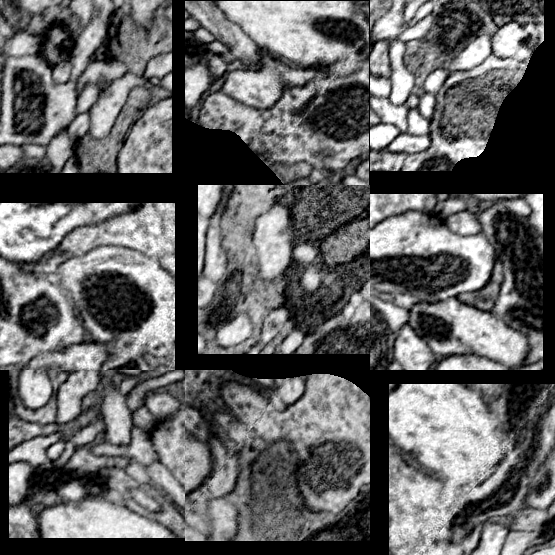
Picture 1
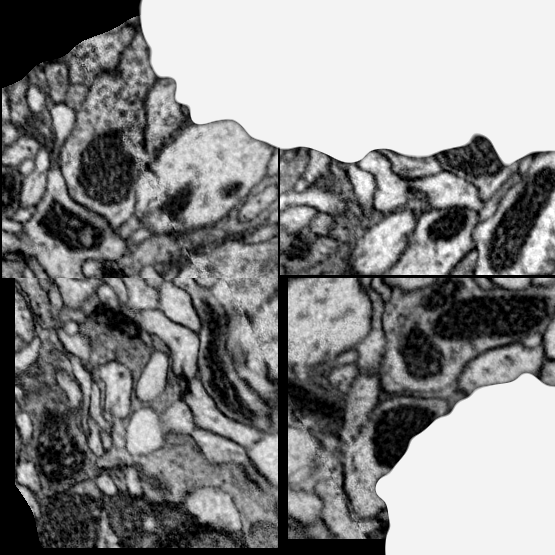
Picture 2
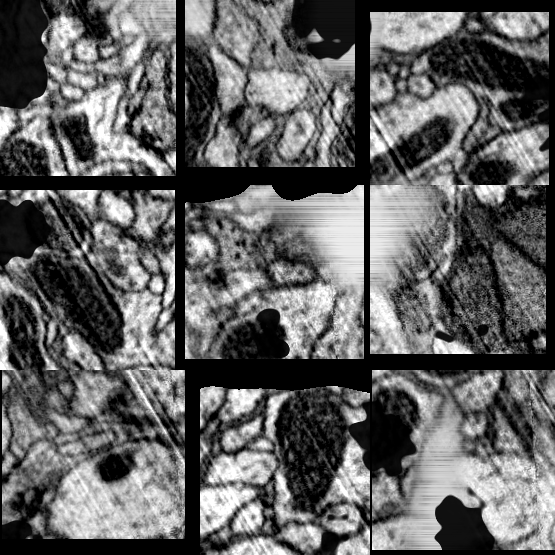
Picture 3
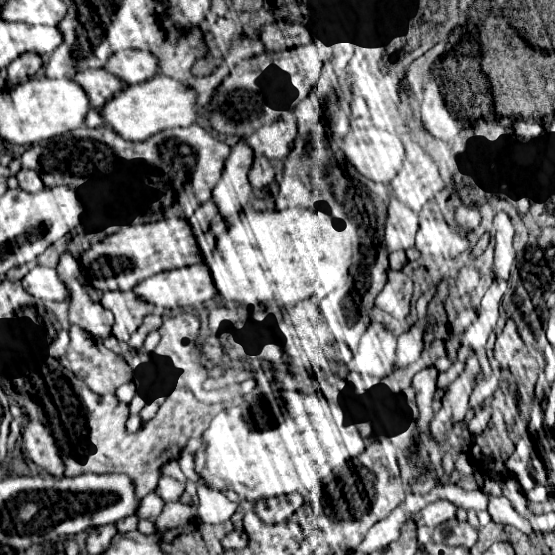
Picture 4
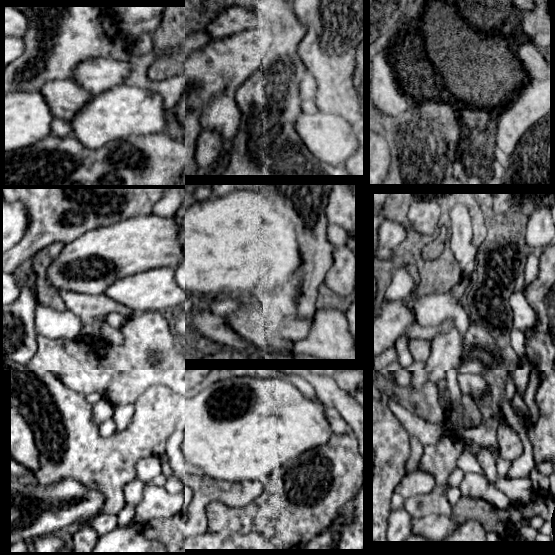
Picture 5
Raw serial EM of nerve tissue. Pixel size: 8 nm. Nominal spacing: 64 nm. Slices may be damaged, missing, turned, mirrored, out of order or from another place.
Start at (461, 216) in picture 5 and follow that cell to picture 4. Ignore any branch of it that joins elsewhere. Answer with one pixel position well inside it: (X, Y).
(504, 253)

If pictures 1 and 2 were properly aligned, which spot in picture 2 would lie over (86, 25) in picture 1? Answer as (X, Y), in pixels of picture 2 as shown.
(136, 294)

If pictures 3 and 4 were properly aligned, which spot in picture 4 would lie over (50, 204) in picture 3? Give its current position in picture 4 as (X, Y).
(24, 304)

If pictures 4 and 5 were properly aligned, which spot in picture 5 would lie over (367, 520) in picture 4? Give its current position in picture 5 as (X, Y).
(329, 505)

